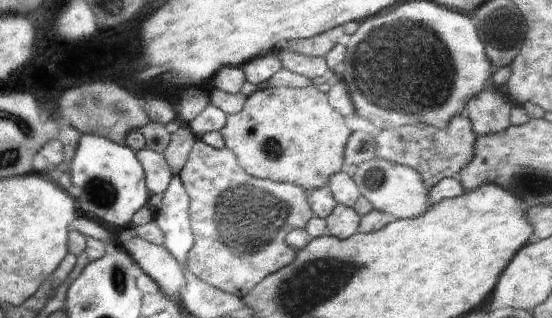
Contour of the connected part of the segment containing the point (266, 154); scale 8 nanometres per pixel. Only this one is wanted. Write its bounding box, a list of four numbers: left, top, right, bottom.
[219,85,350,193]

